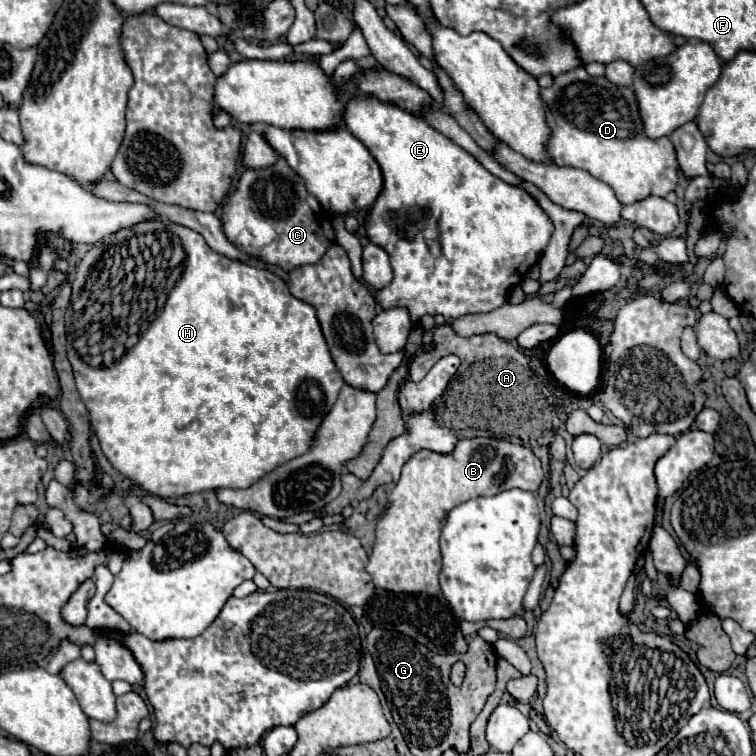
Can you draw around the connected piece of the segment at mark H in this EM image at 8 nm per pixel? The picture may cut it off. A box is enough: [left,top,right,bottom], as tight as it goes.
[65,223,345,499]

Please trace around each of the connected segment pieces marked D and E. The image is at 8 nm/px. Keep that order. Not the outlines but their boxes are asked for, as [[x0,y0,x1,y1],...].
[[541,67,679,205],[345,97,553,323]]

